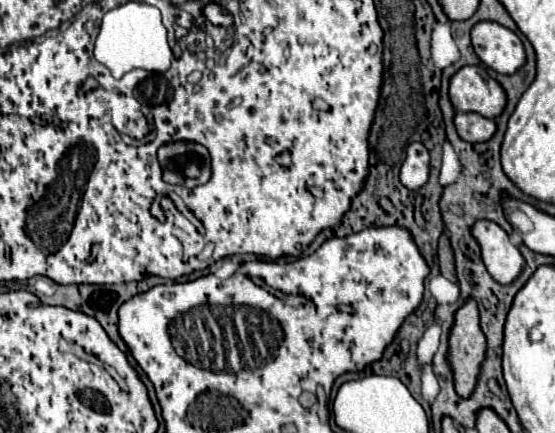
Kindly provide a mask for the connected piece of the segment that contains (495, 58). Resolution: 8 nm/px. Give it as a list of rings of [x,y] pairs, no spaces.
[[[479,21],[471,29],[471,45],[477,57],[497,73],[511,75],[525,61],[521,39],[495,21]]]

